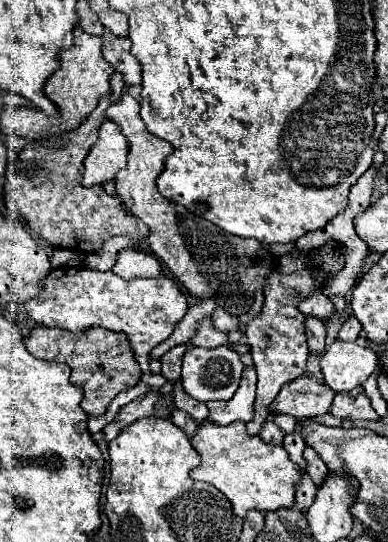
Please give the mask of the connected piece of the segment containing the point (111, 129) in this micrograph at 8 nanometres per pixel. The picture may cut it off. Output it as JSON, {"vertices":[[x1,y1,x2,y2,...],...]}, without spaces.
{"vertices":[[105,120,99,126,97,142,91,146,83,160,83,186,105,184,113,180,115,174,127,166,127,152,129,144,121,134,121,128,115,122]]}

